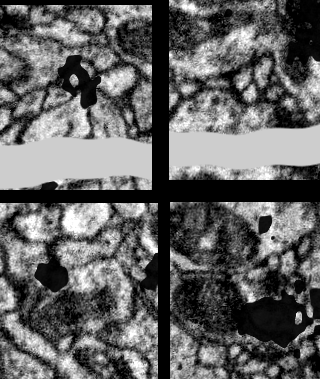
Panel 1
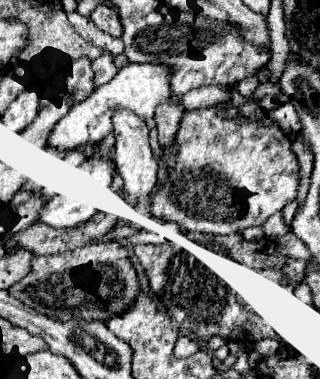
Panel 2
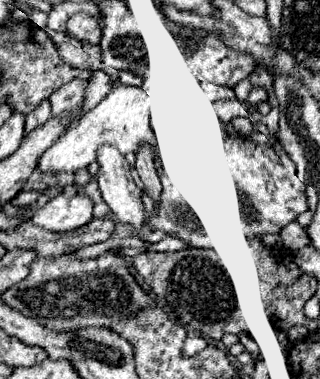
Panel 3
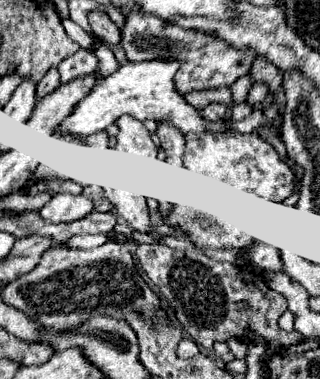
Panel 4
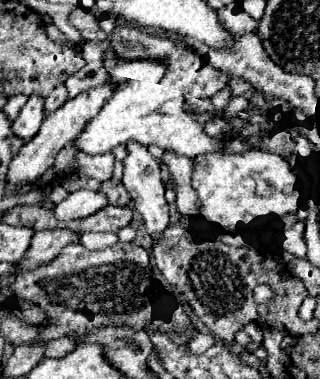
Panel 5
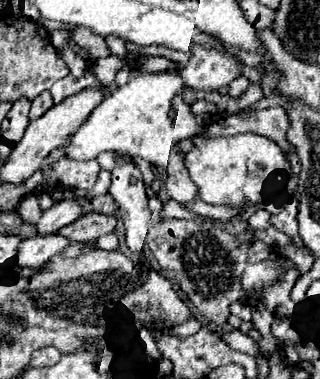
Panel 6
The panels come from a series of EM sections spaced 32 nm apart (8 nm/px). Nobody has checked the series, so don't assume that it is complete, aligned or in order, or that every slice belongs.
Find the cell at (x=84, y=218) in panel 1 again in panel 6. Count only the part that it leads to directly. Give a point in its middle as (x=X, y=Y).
(x=61, y=213)

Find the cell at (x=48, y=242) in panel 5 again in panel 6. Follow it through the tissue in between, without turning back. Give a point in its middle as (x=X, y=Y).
(x=34, y=252)

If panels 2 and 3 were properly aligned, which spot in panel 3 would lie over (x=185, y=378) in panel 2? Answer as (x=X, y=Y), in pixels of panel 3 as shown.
(x=195, y=374)

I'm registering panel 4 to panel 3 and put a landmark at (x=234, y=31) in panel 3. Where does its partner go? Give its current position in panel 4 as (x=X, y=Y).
(x=238, y=21)

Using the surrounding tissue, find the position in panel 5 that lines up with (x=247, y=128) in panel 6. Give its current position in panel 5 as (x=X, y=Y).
(x=256, y=147)

